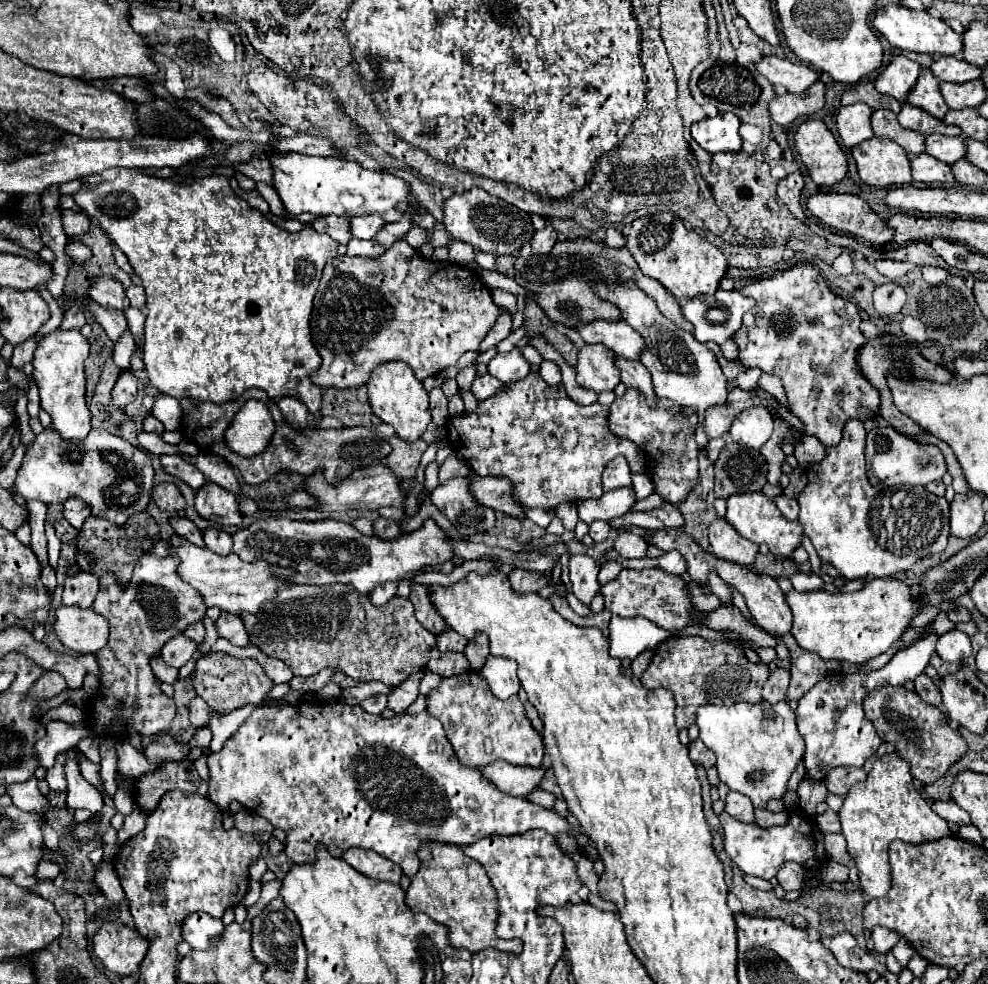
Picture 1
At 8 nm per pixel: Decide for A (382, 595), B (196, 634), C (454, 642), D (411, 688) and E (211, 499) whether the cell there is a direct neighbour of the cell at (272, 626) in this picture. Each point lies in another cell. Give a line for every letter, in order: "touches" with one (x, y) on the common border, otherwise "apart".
A: touches (377, 605)
B: apart
C: touches (437, 645)
D: touches (408, 677)
E: apart

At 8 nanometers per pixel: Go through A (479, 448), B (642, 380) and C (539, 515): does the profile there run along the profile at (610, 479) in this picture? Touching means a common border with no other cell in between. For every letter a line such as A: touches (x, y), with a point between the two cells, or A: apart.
A: touches (608, 463)
B: apart
C: apart

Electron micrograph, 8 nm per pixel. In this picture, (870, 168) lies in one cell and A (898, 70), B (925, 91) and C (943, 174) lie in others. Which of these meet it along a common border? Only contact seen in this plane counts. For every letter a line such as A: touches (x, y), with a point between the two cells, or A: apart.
A: apart
B: apart
C: touches (911, 171)

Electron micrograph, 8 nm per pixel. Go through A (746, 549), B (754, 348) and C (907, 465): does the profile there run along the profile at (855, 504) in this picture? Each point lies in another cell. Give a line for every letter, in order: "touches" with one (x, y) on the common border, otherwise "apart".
A: apart
B: touches (842, 432)
C: touches (870, 481)

